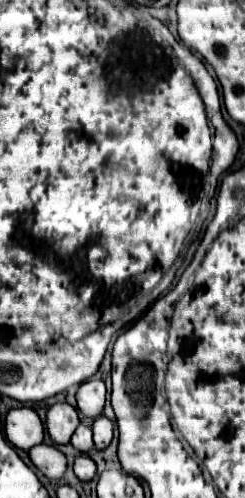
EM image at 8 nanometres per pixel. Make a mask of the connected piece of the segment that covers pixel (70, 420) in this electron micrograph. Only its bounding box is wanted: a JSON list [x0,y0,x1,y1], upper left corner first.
[47,404,79,444]

